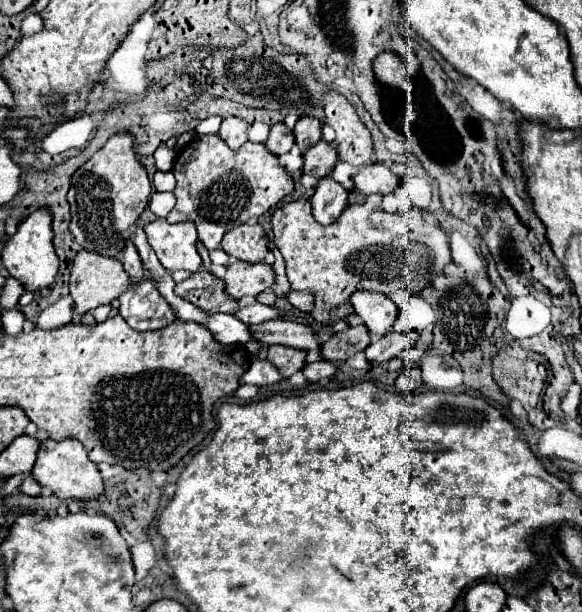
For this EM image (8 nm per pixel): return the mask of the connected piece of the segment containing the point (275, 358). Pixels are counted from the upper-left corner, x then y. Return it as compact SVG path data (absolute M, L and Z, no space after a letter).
M269 346L269 352L267 352L269 362L281 372L283 378L289 378L295 372L299 372L305 366L305 356L307 352L289 348L289 346Z

